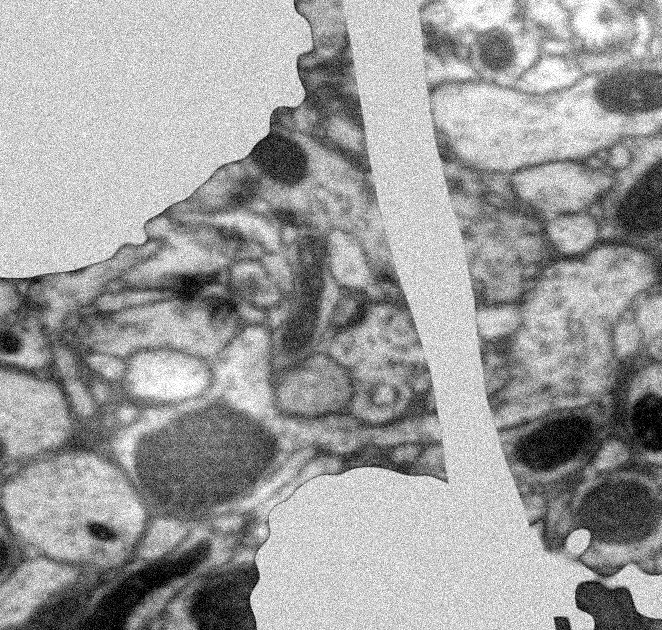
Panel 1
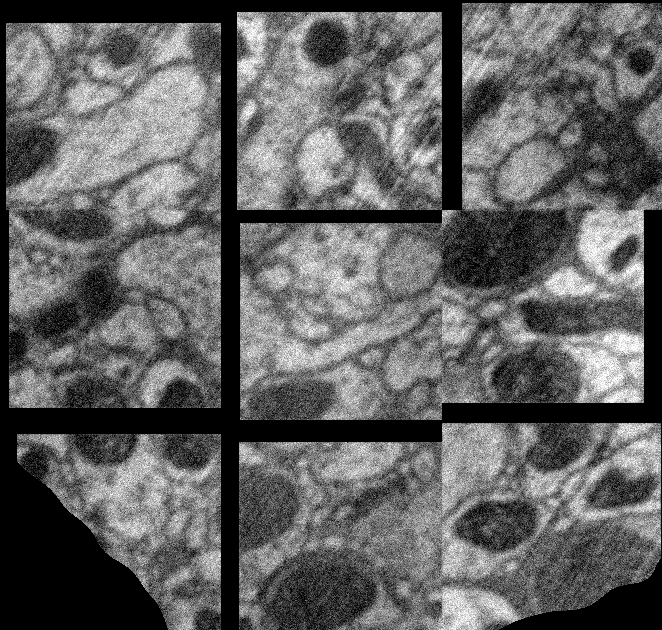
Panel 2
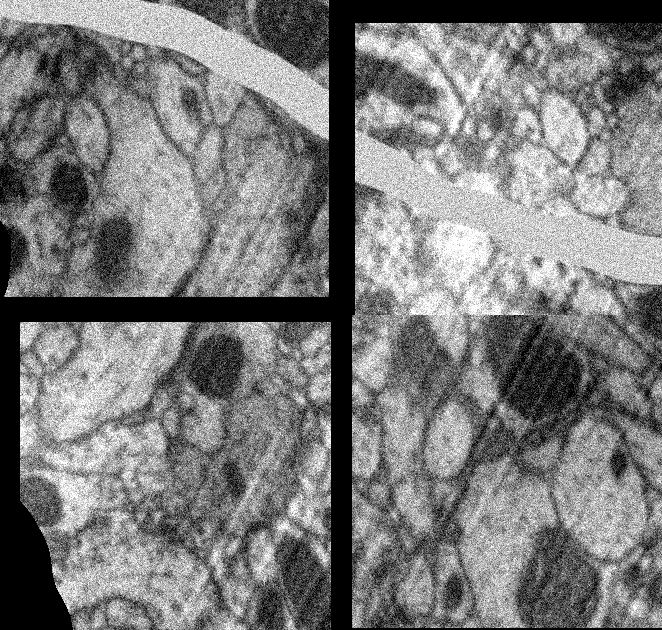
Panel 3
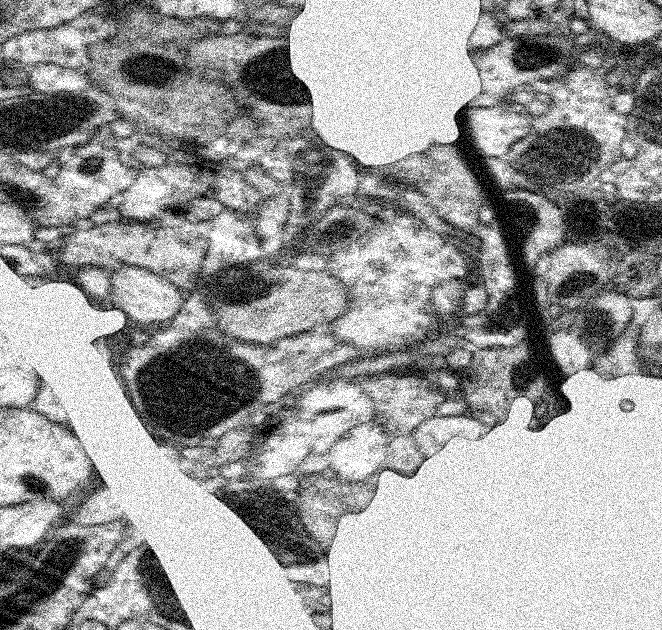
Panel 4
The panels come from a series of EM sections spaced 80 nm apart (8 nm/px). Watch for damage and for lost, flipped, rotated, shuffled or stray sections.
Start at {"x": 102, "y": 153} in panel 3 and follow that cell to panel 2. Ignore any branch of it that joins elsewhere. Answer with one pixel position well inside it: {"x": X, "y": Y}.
{"x": 84, "y": 97}

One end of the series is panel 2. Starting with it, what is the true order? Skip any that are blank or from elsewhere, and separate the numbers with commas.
2, 1, 4, 3

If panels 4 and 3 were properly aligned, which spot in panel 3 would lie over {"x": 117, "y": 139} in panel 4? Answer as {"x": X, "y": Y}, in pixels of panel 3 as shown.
{"x": 305, "y": 495}

